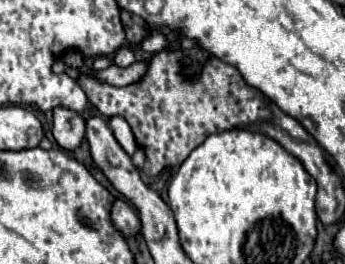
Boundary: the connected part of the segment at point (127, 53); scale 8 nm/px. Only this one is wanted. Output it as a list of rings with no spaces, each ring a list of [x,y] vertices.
[[[128,47],[118,49],[118,51],[116,51],[116,55],[114,55],[114,65],[118,65],[118,67],[130,67],[134,61],[136,61],[134,51],[132,51],[132,49],[128,49]]]

